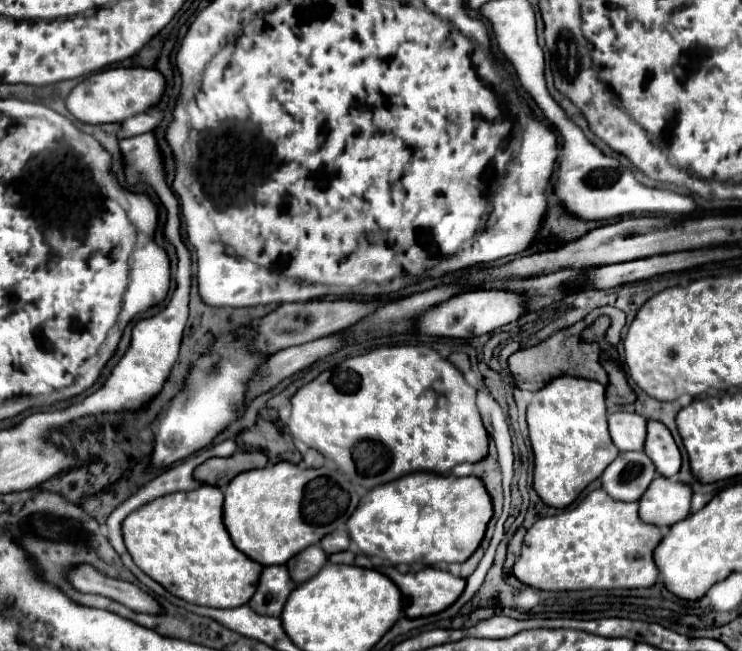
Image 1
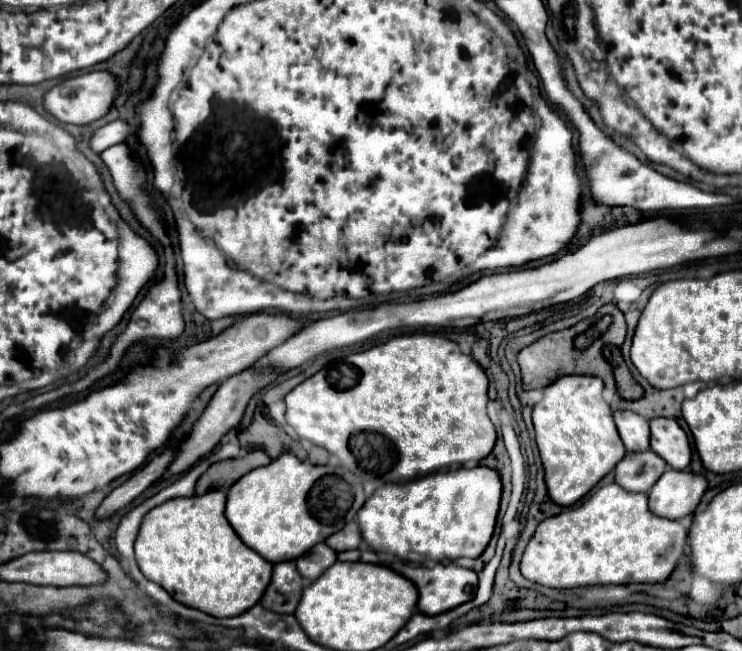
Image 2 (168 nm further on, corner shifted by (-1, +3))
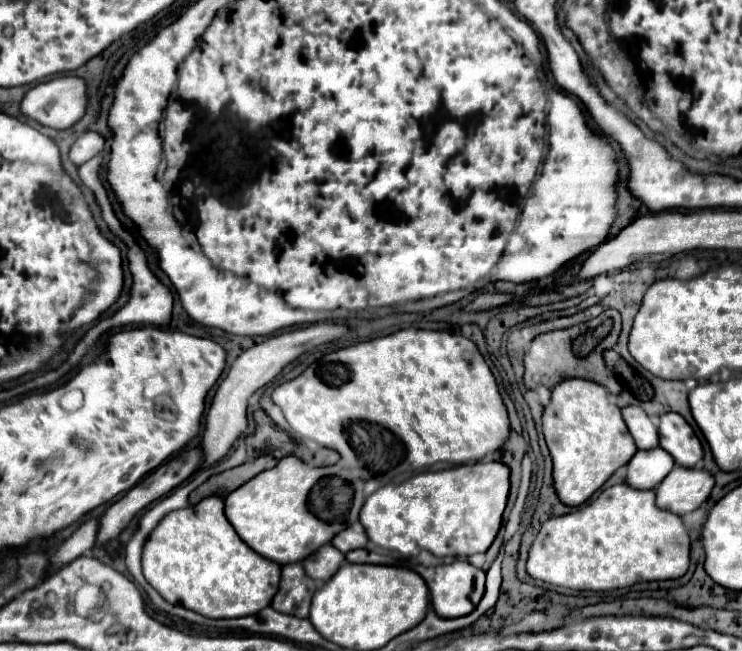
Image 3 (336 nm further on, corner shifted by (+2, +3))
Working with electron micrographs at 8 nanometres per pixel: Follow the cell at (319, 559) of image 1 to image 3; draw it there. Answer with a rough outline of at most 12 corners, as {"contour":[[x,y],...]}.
{"contour":[[332,544],[302,566],[316,582],[328,582],[346,558]]}

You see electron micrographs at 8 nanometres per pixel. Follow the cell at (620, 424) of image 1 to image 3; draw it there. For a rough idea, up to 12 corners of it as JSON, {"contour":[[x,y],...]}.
{"contour":[[640,406],[622,408],[638,450],[658,446],[658,426]]}

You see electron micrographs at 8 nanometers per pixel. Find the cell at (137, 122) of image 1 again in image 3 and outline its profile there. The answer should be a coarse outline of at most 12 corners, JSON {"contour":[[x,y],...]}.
{"contour":[[84,132],[70,148],[70,162],[82,166],[104,148],[98,132]]}

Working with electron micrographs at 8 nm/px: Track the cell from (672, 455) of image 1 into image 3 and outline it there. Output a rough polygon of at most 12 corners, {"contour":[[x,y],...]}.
{"contour":[[676,412],[660,418],[660,446],[686,468],[704,456],[694,428]]}

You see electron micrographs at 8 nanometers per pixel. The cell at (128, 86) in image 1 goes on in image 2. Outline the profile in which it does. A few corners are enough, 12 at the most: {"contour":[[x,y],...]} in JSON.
{"contour":[[87,72],[45,94],[67,124],[109,114],[121,92],[111,72]]}

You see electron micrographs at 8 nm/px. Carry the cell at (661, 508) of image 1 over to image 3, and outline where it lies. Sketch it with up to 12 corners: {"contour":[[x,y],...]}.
{"contour":[[676,466],[656,488],[662,510],[684,516],[712,492],[704,468]]}

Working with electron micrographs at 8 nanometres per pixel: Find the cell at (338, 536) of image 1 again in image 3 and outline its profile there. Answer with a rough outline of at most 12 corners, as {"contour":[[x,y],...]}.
{"contour":[[360,522],[340,532],[332,544],[340,552],[364,548],[368,536]]}

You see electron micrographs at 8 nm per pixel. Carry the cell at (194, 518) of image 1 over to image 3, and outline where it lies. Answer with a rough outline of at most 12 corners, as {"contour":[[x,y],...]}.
{"contour":[[204,498],[144,544],[146,580],[208,618],[270,606],[280,564]]}

